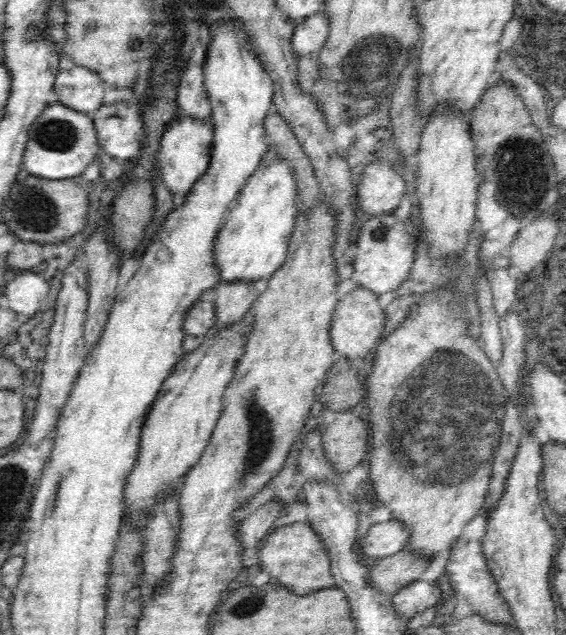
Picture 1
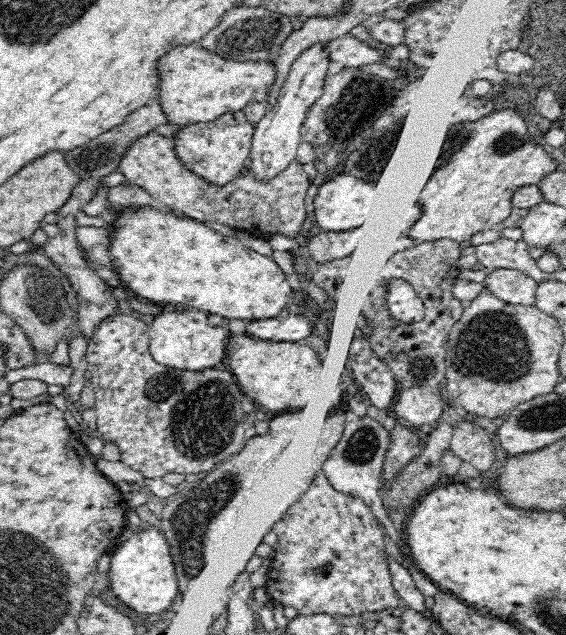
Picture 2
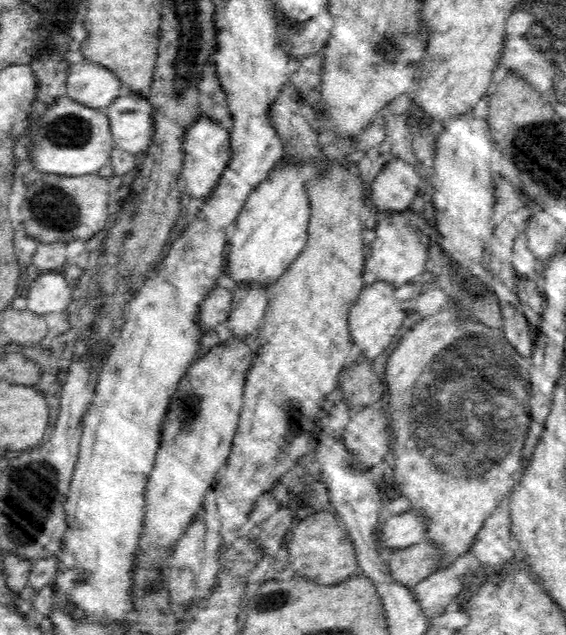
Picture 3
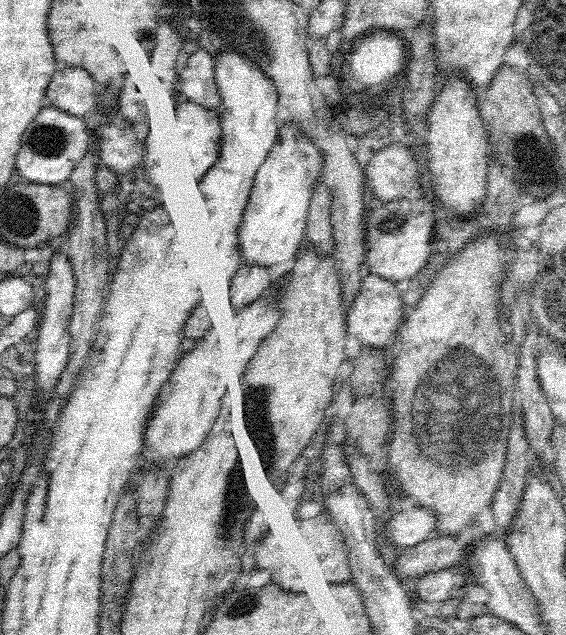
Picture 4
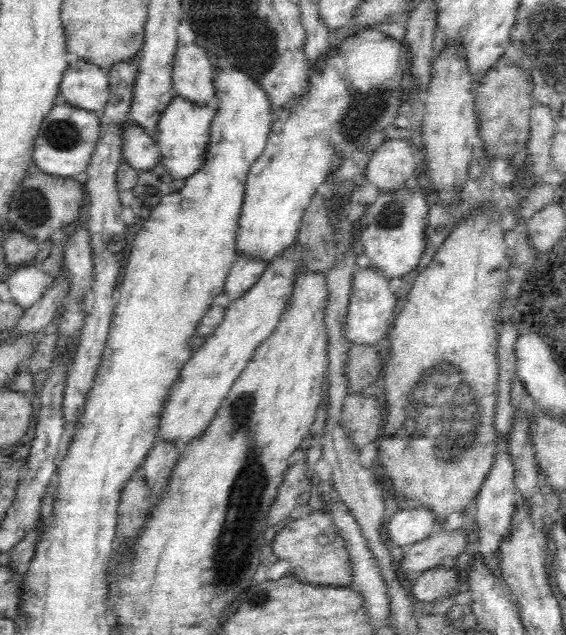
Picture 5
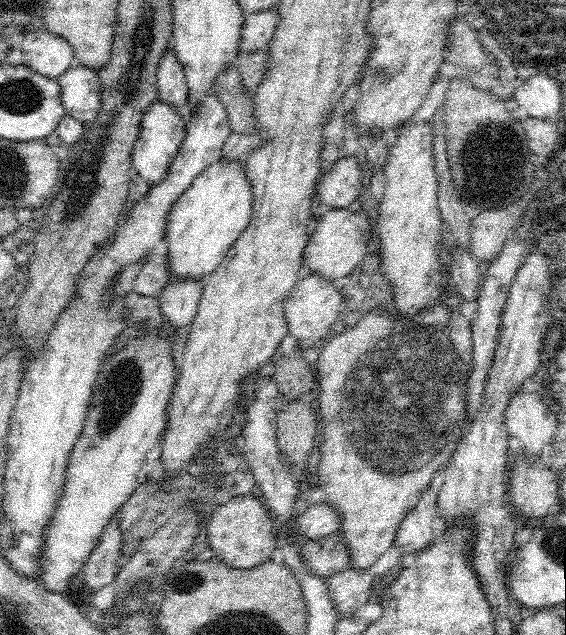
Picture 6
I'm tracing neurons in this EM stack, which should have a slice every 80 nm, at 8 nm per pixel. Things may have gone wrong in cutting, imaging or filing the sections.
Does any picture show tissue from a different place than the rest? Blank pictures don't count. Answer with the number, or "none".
2

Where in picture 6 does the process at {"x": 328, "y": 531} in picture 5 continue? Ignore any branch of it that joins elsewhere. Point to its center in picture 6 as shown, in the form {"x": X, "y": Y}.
{"x": 241, "y": 535}

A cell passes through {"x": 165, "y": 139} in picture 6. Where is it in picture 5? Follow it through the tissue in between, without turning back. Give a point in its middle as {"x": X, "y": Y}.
{"x": 183, "y": 133}

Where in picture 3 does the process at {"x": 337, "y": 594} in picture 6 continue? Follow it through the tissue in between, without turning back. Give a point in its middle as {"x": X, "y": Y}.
{"x": 441, "y": 588}

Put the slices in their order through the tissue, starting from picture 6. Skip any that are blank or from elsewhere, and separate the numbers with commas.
6, 3, 1, 4, 5

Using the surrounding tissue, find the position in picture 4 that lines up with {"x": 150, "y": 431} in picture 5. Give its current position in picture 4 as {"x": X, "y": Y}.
{"x": 145, "y": 433}

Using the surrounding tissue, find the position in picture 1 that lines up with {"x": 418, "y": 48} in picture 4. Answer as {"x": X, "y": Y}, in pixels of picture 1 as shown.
{"x": 413, "y": 50}

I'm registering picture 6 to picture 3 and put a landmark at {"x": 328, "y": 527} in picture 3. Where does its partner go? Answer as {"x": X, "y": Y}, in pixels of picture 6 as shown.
{"x": 256, "y": 508}

